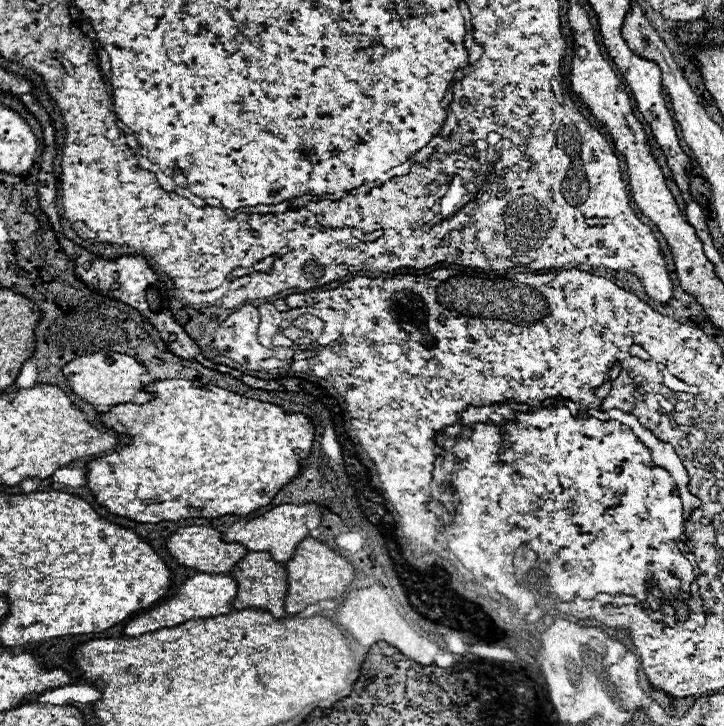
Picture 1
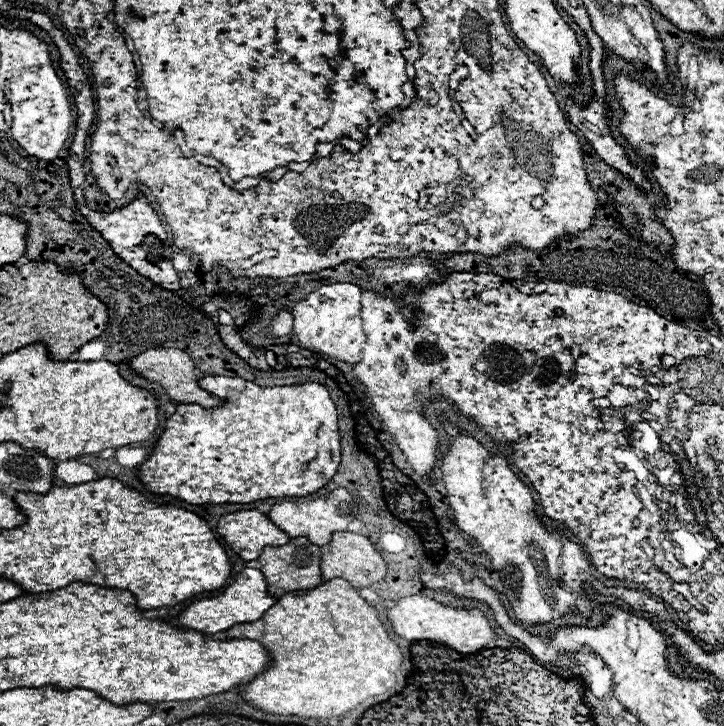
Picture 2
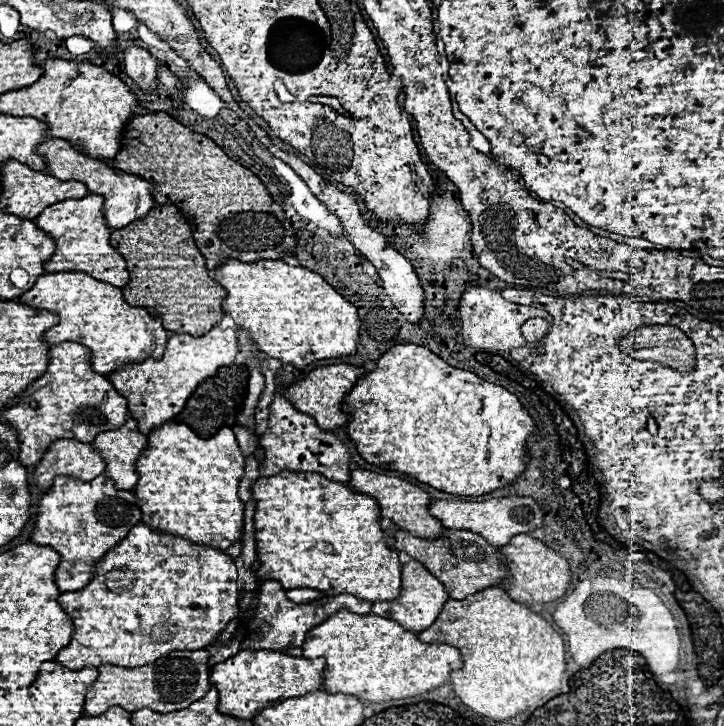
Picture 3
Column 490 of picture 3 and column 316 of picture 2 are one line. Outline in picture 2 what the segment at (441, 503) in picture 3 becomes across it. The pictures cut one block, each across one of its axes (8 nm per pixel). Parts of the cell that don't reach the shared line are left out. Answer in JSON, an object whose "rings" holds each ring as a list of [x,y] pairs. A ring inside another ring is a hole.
{"rings":[[[338,488],[322,498],[316,500],[308,500],[308,502],[282,502],[282,504],[274,504],[272,510],[268,512],[268,518],[282,528],[282,532],[286,532],[290,538],[298,538],[298,536],[306,536],[312,544],[316,546],[324,546],[328,544],[330,536],[334,532],[342,532],[346,530],[346,526],[356,518],[356,504],[354,498],[350,496],[350,492],[346,488]]]}

